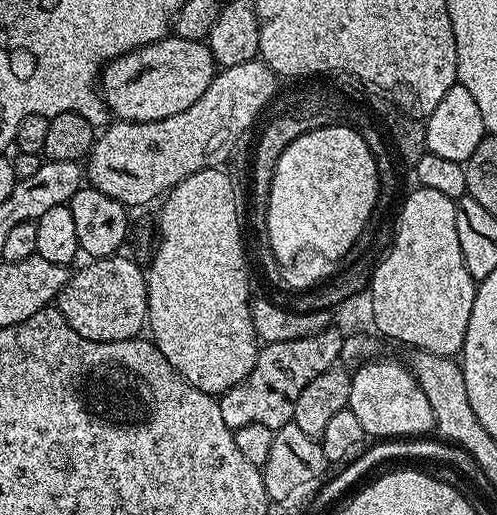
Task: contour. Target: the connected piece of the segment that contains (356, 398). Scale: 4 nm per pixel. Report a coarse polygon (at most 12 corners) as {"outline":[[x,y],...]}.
{"outline":[[360,363],[348,410],[374,439],[432,431],[408,365]]}

